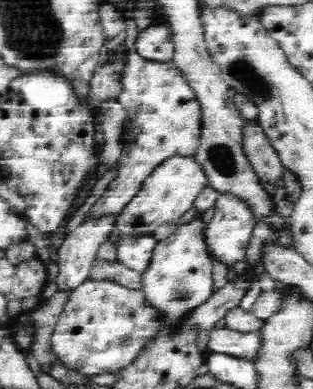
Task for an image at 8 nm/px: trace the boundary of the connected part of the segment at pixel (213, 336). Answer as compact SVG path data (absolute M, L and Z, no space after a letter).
M227 327L210 329L210 336L205 350L208 353L221 353L253 362L262 346L260 329L241 333Z

